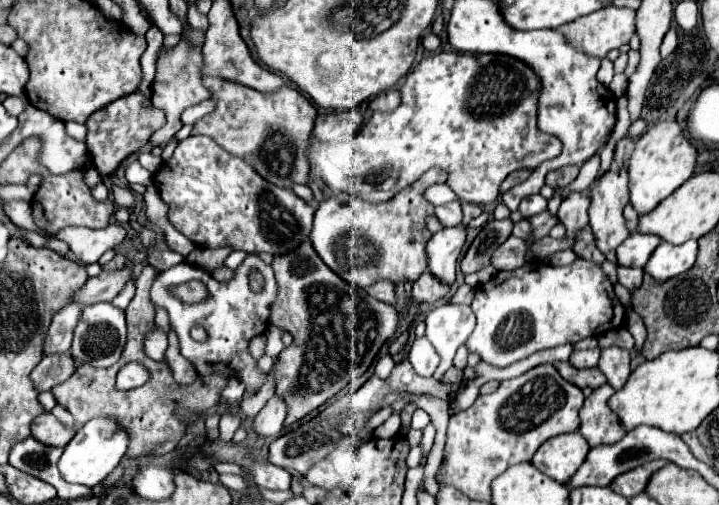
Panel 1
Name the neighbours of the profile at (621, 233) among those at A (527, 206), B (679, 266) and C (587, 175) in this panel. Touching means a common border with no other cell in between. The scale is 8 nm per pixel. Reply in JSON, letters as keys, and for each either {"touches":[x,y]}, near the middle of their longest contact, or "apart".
{"A":"apart","B":"apart","C":{"touches":[594,183]}}

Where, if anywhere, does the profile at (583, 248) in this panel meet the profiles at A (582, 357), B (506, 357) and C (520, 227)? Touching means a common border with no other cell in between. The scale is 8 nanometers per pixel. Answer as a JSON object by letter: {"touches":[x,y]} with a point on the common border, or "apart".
{"A":"apart","B":{"touches":[589,260]},"C":"apart"}

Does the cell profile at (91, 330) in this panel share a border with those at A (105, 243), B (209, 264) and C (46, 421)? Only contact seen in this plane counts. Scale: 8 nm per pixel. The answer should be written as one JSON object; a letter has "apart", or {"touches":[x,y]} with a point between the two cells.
{"A":"apart","B":"apart","C":"apart"}

